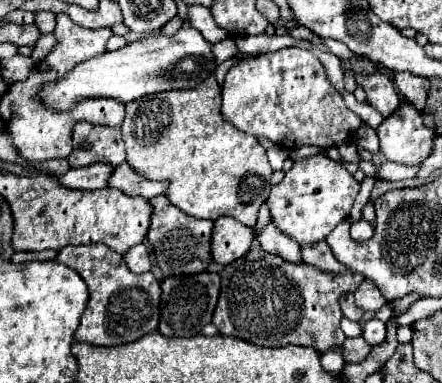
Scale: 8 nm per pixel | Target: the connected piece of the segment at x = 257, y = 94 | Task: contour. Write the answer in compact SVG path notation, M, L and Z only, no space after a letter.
M283 47L273 53L237 61L223 83L223 117L249 135L263 135L275 145L295 149L301 145L337 147L357 135L363 123L347 109L341 93L327 81L325 67L307 49Z

